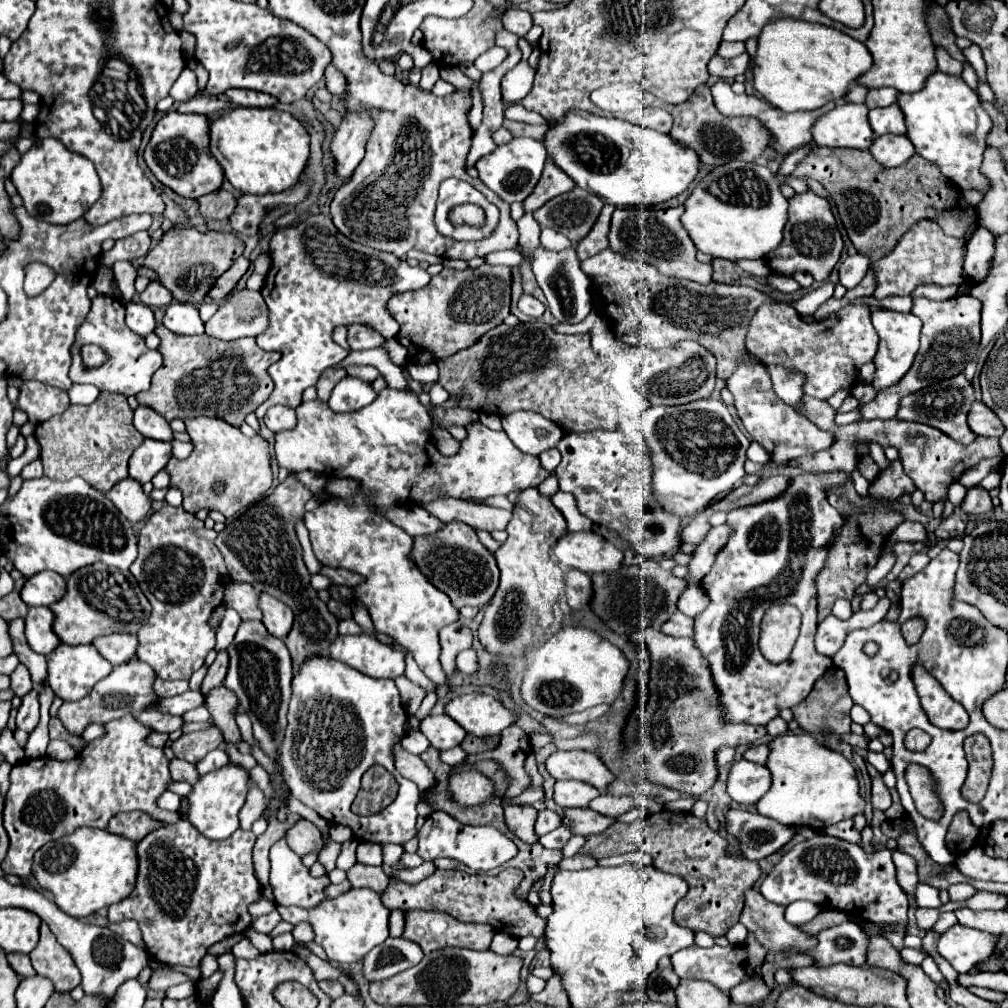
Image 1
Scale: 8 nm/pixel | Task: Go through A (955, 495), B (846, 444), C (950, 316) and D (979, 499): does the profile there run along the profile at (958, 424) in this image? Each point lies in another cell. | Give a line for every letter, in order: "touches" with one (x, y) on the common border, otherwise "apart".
A: apart
B: touches (938, 429)
C: touches (922, 388)
D: apart

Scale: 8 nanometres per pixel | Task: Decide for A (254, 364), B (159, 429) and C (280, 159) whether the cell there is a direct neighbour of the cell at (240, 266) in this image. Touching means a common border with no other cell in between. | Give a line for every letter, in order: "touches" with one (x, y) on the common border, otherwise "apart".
A: apart
B: apart
C: apart

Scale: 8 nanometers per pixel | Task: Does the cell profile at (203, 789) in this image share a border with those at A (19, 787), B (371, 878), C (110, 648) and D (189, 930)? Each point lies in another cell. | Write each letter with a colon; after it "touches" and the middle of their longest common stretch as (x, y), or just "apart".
A: touches (187, 806)
B: apart
C: apart
D: touches (205, 835)

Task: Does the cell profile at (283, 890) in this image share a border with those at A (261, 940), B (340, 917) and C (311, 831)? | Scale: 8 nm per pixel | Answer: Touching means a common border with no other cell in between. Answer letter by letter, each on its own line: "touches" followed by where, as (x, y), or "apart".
A: apart
B: touches (300, 906)
C: touches (291, 847)

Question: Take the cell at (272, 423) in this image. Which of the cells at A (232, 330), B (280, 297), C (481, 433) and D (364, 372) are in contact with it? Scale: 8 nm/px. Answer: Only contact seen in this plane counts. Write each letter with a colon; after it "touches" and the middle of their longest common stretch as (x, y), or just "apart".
A: apart
B: touches (275, 405)
C: touches (294, 426)
D: apart

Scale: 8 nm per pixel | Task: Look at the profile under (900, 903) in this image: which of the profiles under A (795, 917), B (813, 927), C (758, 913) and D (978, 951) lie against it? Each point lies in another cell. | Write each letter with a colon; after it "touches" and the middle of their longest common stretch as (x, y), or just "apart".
A: touches (806, 900)
B: touches (836, 909)
C: touches (771, 900)
D: apart

